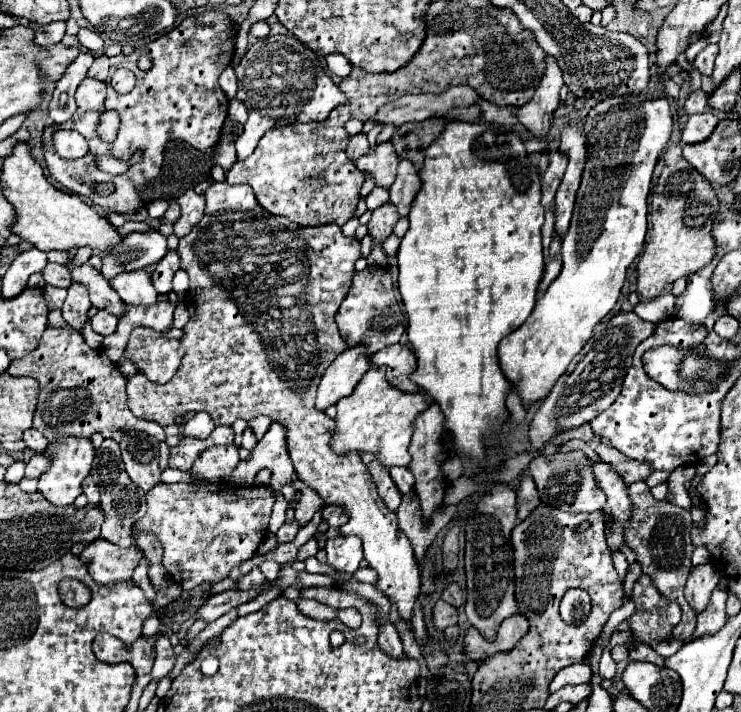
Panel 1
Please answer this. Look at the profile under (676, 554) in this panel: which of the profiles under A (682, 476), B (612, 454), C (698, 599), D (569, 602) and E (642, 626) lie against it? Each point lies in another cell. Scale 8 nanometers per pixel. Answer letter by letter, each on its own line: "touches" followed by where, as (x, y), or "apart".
A: touches (676, 505)
B: touches (636, 481)
C: touches (688, 577)
D: apart
E: touches (650, 578)

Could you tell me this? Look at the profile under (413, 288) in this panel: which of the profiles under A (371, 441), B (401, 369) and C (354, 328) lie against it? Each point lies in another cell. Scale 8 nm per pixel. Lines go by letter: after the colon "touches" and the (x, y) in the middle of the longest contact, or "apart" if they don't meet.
A: touches (427, 395)
B: touches (415, 368)
C: touches (406, 315)

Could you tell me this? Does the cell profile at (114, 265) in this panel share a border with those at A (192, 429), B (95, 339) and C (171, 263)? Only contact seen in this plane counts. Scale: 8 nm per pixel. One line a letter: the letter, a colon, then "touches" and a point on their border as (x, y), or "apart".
A: apart
B: apart
C: touches (161, 258)

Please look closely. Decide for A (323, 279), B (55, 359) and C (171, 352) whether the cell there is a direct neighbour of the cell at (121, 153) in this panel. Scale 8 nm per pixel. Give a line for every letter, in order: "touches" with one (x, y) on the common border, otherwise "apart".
A: apart
B: apart
C: apart

